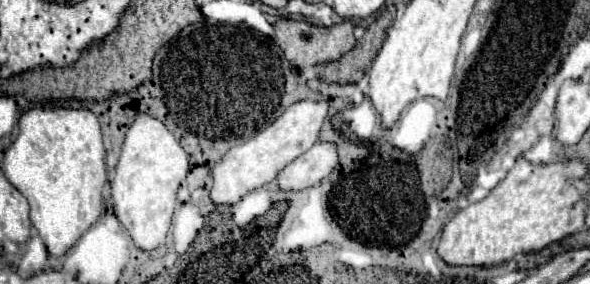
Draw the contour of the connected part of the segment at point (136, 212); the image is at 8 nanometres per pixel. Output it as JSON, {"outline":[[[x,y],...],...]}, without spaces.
{"outline":[[[139,112],[125,132],[121,156],[111,182],[111,200],[117,218],[143,250],[155,250],[165,242],[171,216],[177,202],[177,190],[185,180],[189,156],[165,124],[145,112]]]}

